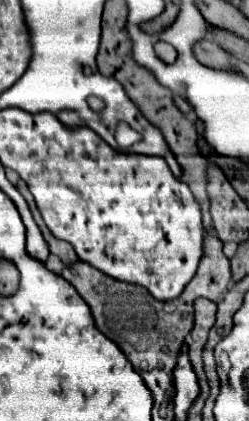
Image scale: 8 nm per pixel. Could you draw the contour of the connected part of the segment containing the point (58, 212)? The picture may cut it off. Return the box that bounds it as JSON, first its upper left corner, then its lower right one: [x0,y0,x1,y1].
[18,134,204,302]

